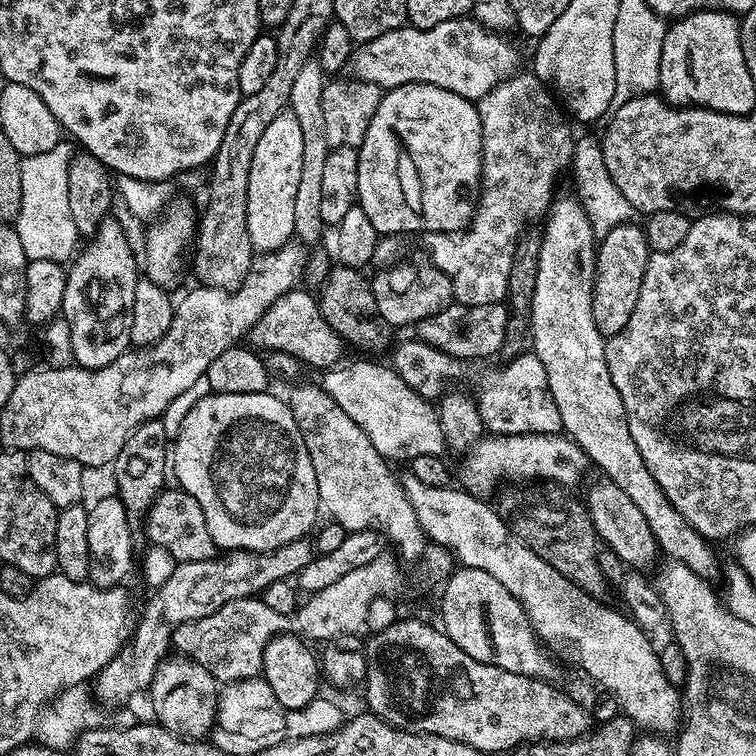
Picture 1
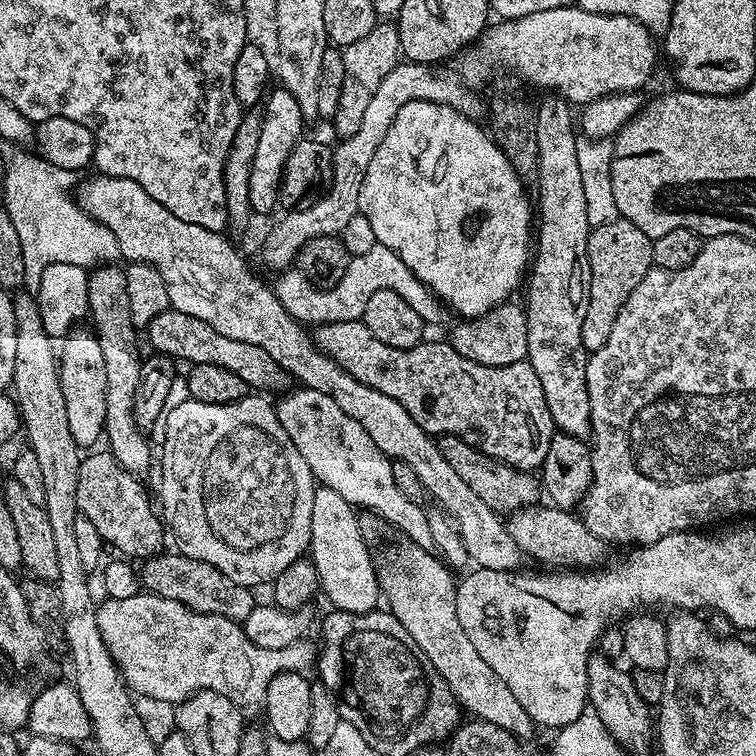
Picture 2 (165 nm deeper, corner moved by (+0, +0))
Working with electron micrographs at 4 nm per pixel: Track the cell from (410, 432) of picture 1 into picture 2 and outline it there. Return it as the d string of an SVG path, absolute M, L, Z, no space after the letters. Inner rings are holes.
M169 310L158 314L158 318L148 324L146 329L148 340L153 344L155 351L161 356L171 356L177 362L185 365L213 364L214 366L226 366L226 370L234 370L242 382L248 384L249 389L259 390L269 394L275 388L287 389L290 376L284 368L275 361L262 346L250 346L250 342L238 342L234 338L226 338L226 334L218 334L214 326L206 326L202 318L190 318L190 314L182 314L175 310Z

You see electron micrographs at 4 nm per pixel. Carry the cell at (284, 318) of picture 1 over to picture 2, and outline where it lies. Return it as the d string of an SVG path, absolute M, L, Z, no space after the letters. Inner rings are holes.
M363 319L315 325L314 339L316 347L338 362L346 374L364 381L374 390L382 390L386 398L402 402L402 406L406 406L406 414L410 414L410 418L414 418L414 422L418 422L418 426L422 426L422 430L433 437L457 436L492 459L509 464L521 472L532 472L543 465L546 450L550 450L554 425L546 406L546 394L542 394L542 382L538 382L538 374L534 374L531 364L482 366L470 358L462 358L448 342L421 342L412 348L386 346L386 342L370 334Z

